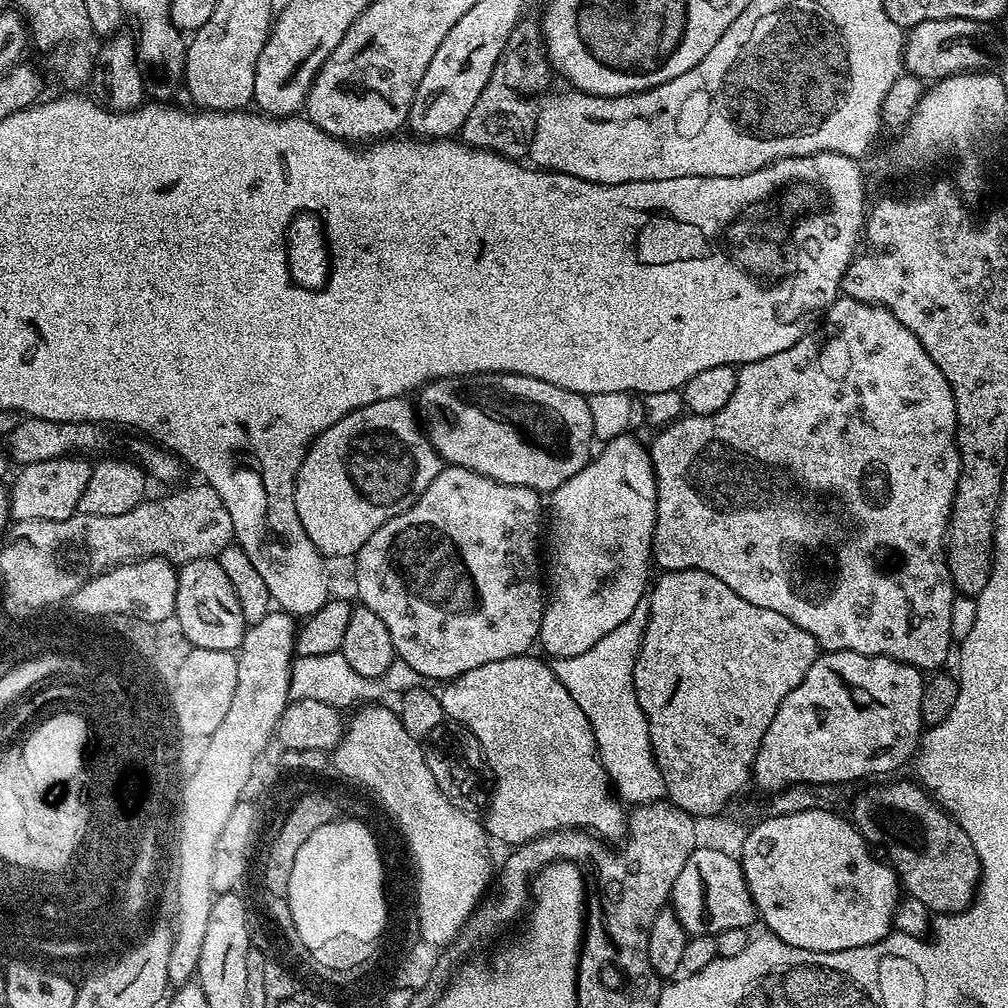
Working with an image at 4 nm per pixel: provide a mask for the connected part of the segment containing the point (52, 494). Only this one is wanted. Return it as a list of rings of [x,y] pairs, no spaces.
[[[63,456],[48,462],[34,462],[19,469],[10,487],[10,516],[13,521],[28,519],[62,520],[78,512],[82,490],[90,482],[92,464],[87,459]]]

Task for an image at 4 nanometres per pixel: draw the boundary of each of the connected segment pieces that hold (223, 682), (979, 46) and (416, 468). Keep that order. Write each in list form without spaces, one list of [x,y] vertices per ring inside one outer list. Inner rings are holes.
[[[192,648],[184,661],[176,668],[176,685],[171,685],[170,699],[173,706],[176,727],[188,736],[207,738],[222,726],[226,710],[234,698],[234,686],[238,686],[238,666],[233,653],[222,650]]]
[[[942,18],[930,22],[918,22],[913,28],[907,29],[904,37],[904,72],[925,82],[935,82],[945,80],[954,74],[991,69],[992,63],[1000,56],[1000,36],[992,28],[995,27],[989,21],[970,18]]]
[[[399,396],[382,402],[370,402],[370,406],[362,406],[346,414],[346,418],[334,422],[334,426],[327,428],[308,447],[296,475],[294,502],[302,530],[310,534],[310,542],[314,542],[314,546],[326,558],[355,557],[366,538],[370,538],[370,534],[374,534],[378,526],[390,522],[390,518],[402,514],[415,504],[426,486],[430,486],[430,482],[434,482],[440,472],[440,456],[432,448],[413,405],[411,408],[408,402]]]

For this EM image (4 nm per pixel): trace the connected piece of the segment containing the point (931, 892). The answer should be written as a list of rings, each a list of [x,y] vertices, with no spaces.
[[[909,780],[880,784],[873,792],[866,793],[856,804],[854,823],[865,840],[875,842],[880,839],[888,847],[887,863],[895,868],[907,895],[924,902],[932,914],[963,912],[975,901],[976,890],[980,886],[980,859],[974,850],[974,842],[970,842],[966,830],[962,830],[962,826],[958,826],[958,822],[919,783]]]

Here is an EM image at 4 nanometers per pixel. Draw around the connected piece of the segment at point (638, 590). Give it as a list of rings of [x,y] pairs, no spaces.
[[[631,434],[616,436],[603,445],[600,456],[599,452],[593,455],[588,465],[574,478],[562,482],[551,492],[552,500],[552,553],[546,556],[546,603],[542,614],[542,626],[540,627],[539,647],[544,647],[549,652],[549,657],[564,657],[580,655],[595,646],[599,639],[605,638],[616,626],[625,622],[626,618],[633,613],[634,606],[650,588],[650,576],[648,580],[648,564],[653,563],[652,559],[652,535],[656,529],[656,471],[652,465],[652,453],[640,440],[635,440]]]

